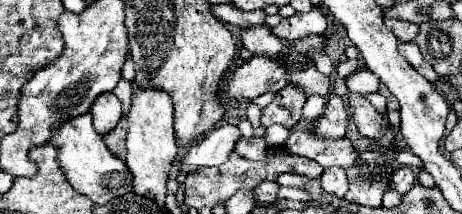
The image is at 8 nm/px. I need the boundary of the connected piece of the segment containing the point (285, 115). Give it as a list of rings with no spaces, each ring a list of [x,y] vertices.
[[[286,85],[274,97],[274,101],[262,111],[262,125],[270,127],[280,123],[288,129],[294,129],[302,117],[302,107],[306,103],[306,95],[296,85]]]

